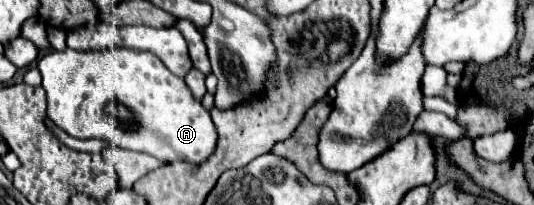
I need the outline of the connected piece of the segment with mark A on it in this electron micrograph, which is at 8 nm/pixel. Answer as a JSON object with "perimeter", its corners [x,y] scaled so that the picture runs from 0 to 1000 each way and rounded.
{"perimeter":[[[124,234],[116,254],[90,254],[71,302],[79,361],[79,420],[90,459],[90,576],[101,585],[116,634],[142,673],[191,673],[236,732],[281,751],[303,790],[386,790],[408,683],[404,615],[393,546],[375,488],[360,468],[345,380],[326,371],[296,273],[285,254],[258,254],[236,234],[199,234],[184,254],[146,254]]]}

